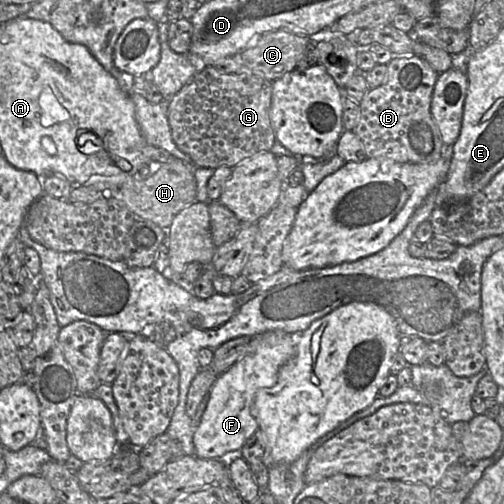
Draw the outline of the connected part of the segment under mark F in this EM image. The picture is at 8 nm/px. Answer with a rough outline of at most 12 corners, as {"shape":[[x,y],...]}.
{"shape":[[283,331],[252,336],[220,374],[193,434],[195,456],[222,459],[259,429],[256,393],[296,352]]}

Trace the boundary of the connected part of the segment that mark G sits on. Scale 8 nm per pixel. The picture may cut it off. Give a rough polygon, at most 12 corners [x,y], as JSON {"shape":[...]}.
{"shape":[[208,66],[168,101],[195,167],[270,151],[272,82]]}

